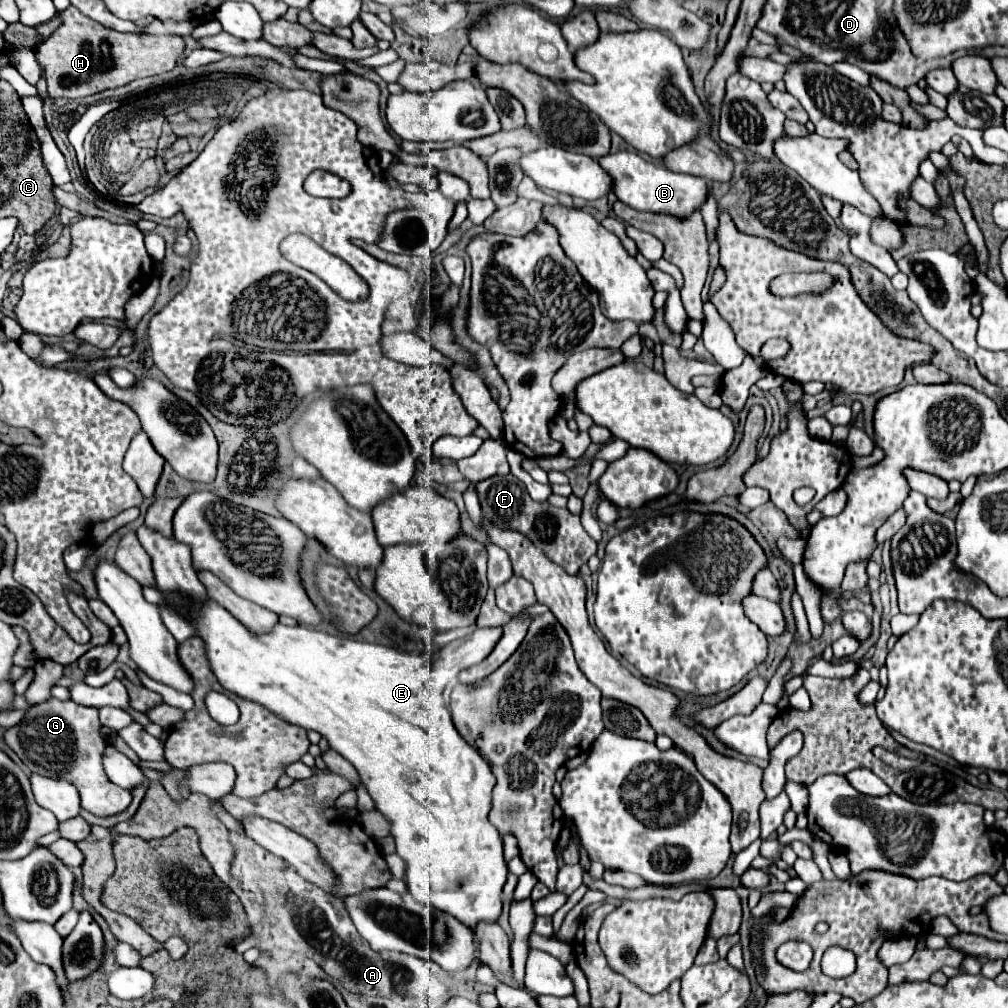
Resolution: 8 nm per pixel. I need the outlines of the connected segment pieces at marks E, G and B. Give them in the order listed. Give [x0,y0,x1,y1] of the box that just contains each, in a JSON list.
[[189,600,507,932],[5,698,133,816],[599,150,711,220]]

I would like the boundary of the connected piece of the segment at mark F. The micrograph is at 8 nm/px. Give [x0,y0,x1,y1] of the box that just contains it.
[475,474,597,574]

